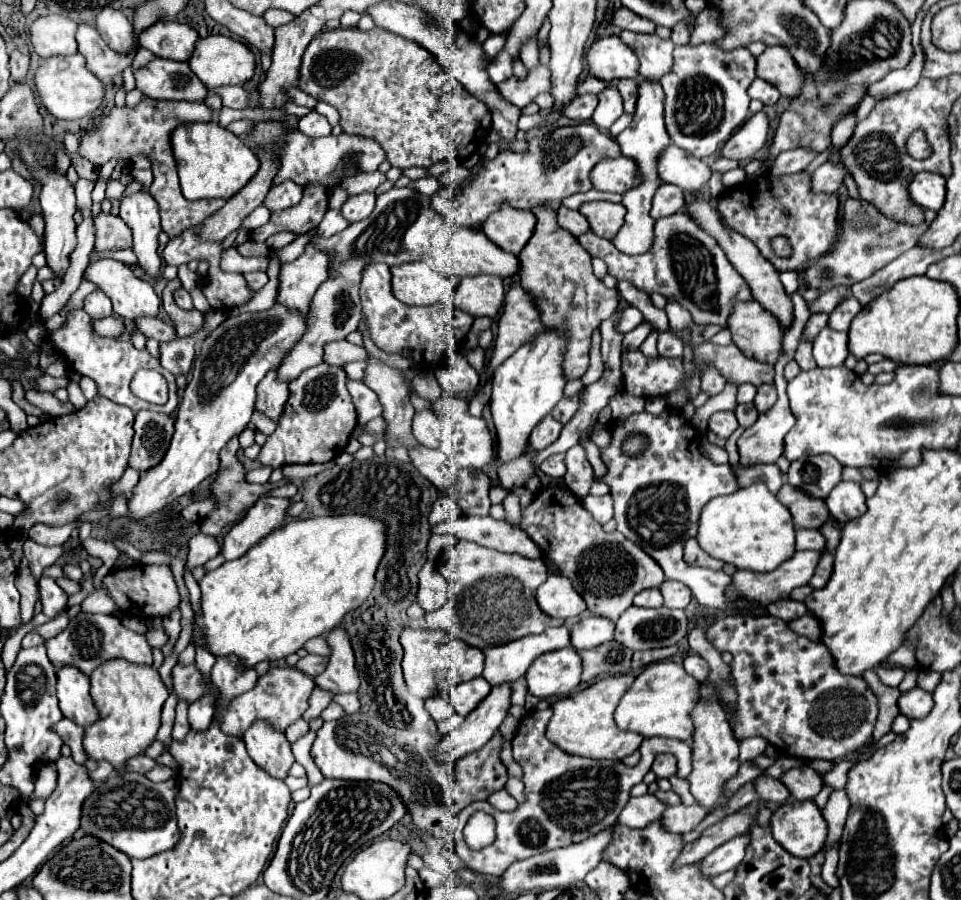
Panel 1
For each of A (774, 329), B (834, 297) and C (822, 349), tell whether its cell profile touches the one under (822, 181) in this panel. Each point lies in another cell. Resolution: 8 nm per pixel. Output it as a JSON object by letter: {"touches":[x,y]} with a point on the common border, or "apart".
{"A":"apart","B":"apart","C":"apart"}

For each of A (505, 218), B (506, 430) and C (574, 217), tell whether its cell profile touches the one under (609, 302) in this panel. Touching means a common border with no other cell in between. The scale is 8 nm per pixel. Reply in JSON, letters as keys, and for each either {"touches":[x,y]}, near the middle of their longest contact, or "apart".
{"A":{"touches":[533,231]},"B":{"touches":[563,351]},"C":{"touches":[564,228]}}

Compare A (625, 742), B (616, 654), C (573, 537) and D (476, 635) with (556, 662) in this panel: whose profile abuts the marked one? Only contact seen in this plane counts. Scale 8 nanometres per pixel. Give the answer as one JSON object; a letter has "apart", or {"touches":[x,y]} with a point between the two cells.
{"A":{"touches":[568,694]},"B":{"touches":[581,666]},"C":"apart","D":"apart"}

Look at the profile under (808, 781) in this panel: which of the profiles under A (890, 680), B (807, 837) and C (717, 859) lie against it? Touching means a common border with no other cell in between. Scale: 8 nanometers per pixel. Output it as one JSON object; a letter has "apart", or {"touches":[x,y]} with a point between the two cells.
{"A":"apart","B":{"touches":[802,800]},"C":"apart"}

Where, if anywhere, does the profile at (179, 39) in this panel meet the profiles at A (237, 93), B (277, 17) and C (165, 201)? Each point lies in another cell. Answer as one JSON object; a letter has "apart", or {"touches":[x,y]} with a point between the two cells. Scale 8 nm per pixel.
{"A":"apart","B":"apart","C":"apart"}

